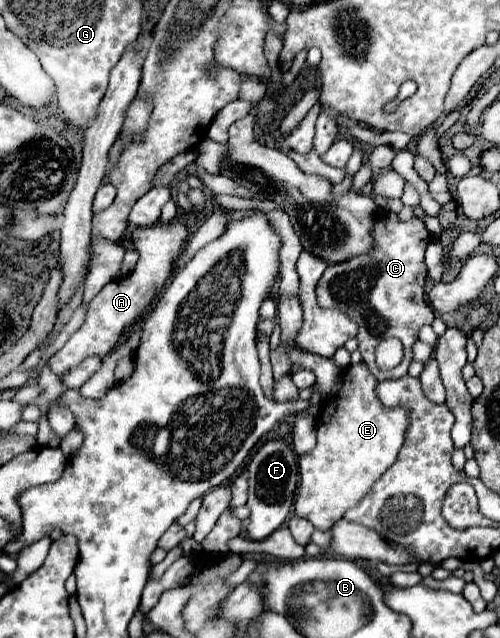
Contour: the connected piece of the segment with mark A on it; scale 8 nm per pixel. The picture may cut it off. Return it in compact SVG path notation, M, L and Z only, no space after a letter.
M177 222L157 224L151 228L137 228L133 232L133 246L139 252L139 262L135 270L125 278L105 284L103 290L93 298L93 302L87 308L83 326L69 338L69 342L65 342L65 346L55 356L51 356L51 370L57 376L65 374L87 356L103 358L113 350L113 346L121 340L123 332L141 318L147 306L151 306L155 294L163 288L167 278L171 276L173 262L179 256L187 234L189 234L187 226Z

